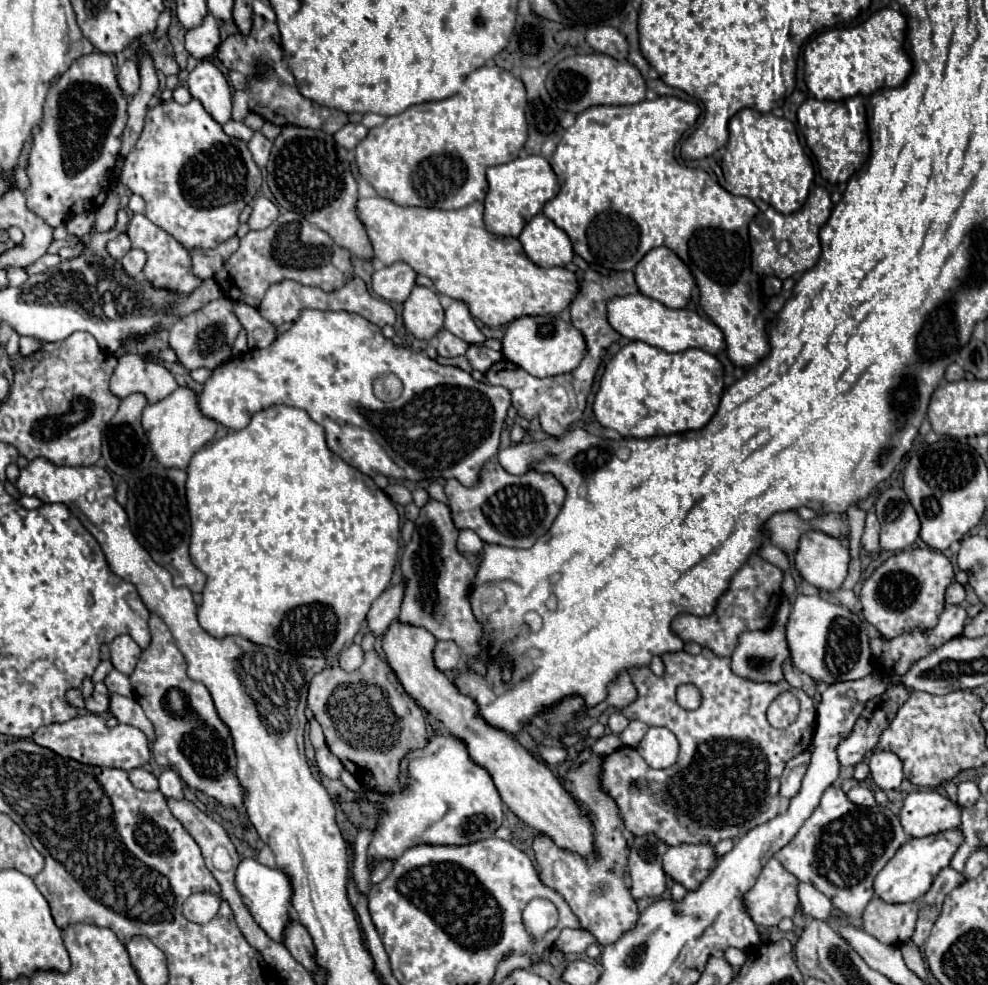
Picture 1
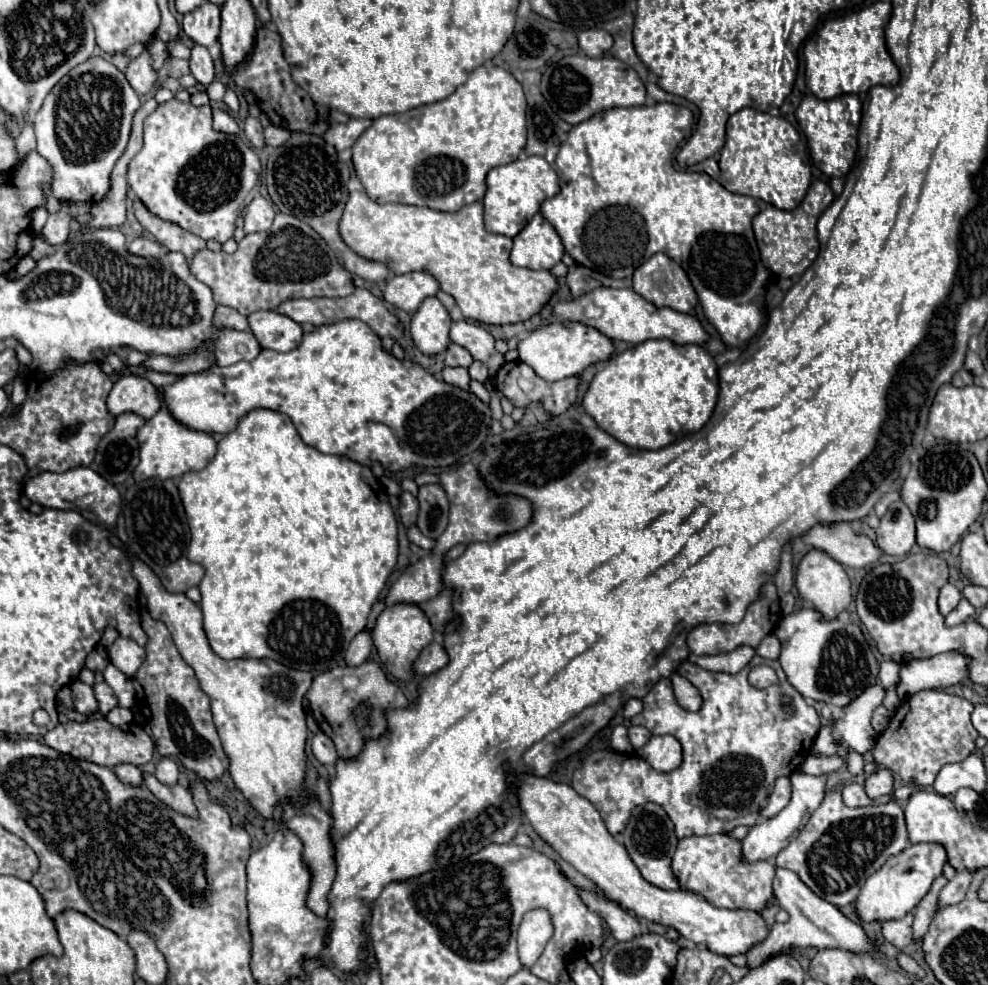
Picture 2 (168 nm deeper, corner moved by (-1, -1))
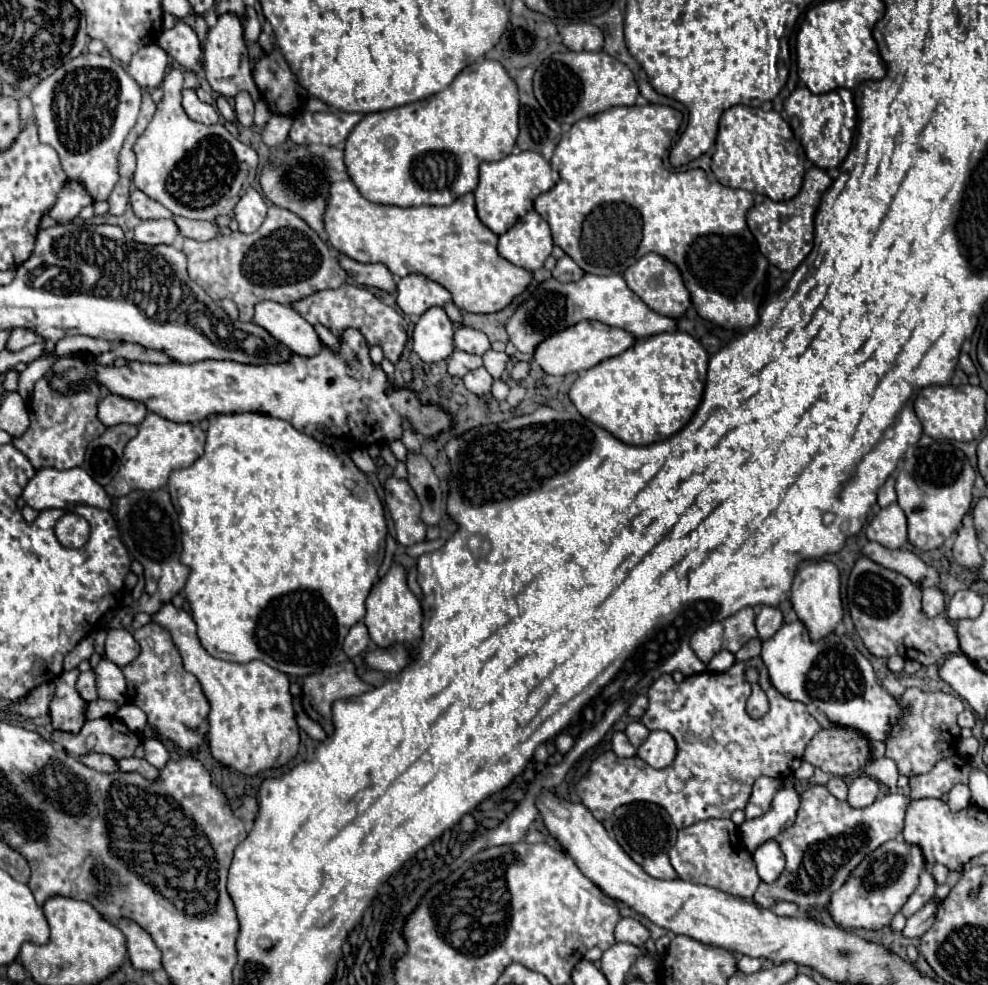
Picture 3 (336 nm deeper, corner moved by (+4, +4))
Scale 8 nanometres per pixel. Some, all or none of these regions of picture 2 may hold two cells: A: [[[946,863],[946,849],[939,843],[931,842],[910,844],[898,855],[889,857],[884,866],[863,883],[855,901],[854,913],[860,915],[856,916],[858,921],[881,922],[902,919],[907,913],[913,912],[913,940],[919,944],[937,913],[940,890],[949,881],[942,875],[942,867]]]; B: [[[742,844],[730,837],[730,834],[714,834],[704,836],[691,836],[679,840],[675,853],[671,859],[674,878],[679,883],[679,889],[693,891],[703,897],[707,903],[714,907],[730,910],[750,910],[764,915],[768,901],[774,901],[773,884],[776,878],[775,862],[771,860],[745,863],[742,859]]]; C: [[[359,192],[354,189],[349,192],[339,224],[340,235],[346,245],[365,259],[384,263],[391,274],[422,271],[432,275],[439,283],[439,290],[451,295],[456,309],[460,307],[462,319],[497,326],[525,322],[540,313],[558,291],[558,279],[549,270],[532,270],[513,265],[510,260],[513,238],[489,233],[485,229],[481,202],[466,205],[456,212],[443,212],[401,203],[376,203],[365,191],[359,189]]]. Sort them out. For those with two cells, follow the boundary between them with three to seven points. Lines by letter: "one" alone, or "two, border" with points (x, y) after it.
A: two, border (941, 875), (931, 883), (926, 894), (917, 903), (913, 911)
B: one
C: one

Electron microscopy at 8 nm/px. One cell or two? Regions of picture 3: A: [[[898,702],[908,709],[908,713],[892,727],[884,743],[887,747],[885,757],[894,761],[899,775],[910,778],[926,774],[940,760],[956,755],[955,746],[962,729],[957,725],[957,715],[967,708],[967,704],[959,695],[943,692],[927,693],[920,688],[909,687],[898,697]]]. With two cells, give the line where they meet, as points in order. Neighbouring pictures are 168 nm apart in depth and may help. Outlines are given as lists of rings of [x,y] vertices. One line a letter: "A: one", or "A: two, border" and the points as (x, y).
A: one

